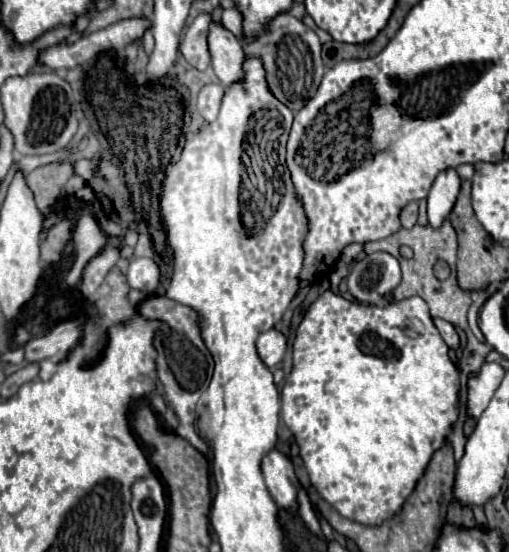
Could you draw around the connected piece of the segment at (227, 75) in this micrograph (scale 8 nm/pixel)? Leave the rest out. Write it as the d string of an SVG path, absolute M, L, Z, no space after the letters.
M211 21L209 25L209 53L211 53L211 65L219 81L227 87L227 83L233 83L235 79L243 79L243 47L241 41L227 31L221 23Z

